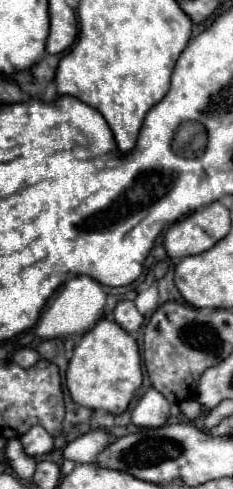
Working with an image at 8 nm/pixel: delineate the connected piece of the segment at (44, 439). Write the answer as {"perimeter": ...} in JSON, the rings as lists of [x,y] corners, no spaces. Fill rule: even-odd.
{"perimeter":[[[32,426],[24,436],[20,436],[20,442],[28,456],[42,456],[54,450],[54,438],[42,426]]]}

